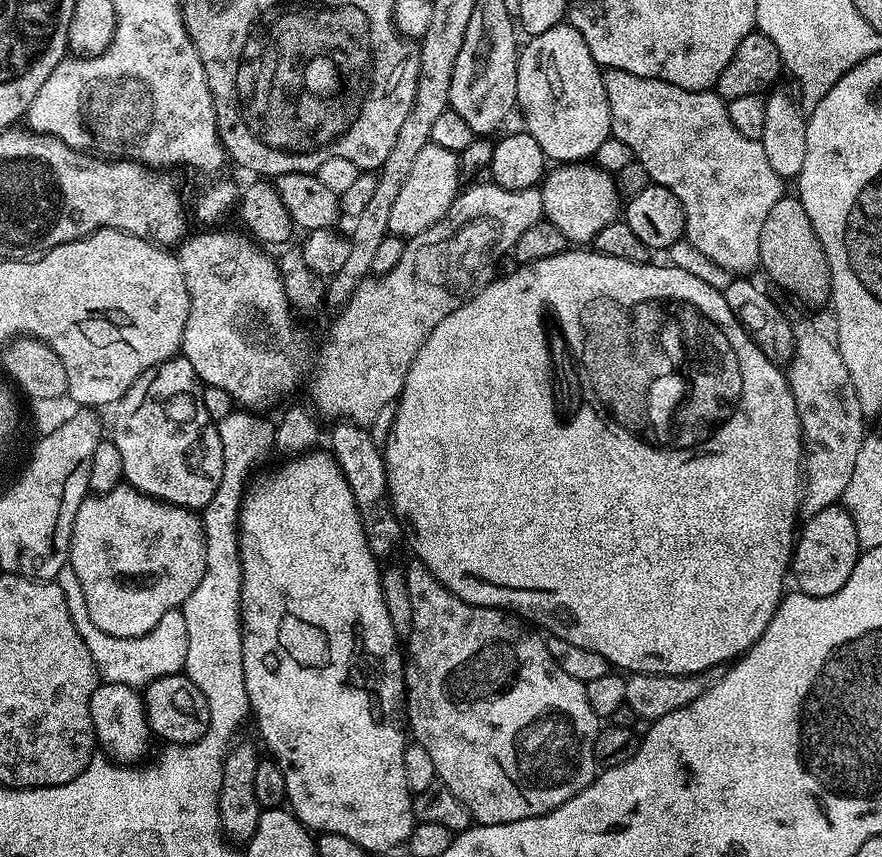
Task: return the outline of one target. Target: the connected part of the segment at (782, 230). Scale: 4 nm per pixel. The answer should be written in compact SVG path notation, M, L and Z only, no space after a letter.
M784 194L770 209L759 235L759 267L782 288L789 288L800 296L805 296L812 304L829 303L832 295L832 275L830 262L826 262L826 250L810 226L806 206L802 206L799 195Z

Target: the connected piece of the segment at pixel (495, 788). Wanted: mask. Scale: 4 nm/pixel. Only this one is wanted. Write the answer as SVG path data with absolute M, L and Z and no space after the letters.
M409 559L404 573L406 590L410 590L410 606L414 606L414 622L410 634L406 637L406 659L404 661L404 691L406 693L406 728L411 739L420 744L434 761L436 779L458 797L468 807L476 824L509 824L526 818L534 818L562 806L574 794L578 794L592 783L598 775L598 765L594 758L592 741L601 730L601 717L590 710L586 698L585 684L578 678L570 678L550 654L545 637L533 630L521 617L503 608L483 608L477 604L458 598L444 587L444 583L420 560Z

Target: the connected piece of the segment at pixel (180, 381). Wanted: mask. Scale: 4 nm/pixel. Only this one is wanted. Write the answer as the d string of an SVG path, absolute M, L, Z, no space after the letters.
M183 354L161 364L151 373L150 379L152 381L145 386L144 397L140 401L126 395L114 408L116 421L112 424L110 438L118 446L118 454L122 454L124 480L143 496L152 496L179 508L203 510L208 507L210 498L214 498L218 482L222 482L222 442L216 424L203 406L202 382Z

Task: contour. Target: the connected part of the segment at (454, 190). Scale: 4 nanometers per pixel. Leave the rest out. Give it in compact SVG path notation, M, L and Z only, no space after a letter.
M428 143L418 153L414 166L410 166L410 174L406 174L402 188L398 190L398 198L394 198L388 223L389 233L399 238L411 238L422 234L440 221L456 201L458 191L461 189L462 185L458 182L458 168L457 153L437 144Z

